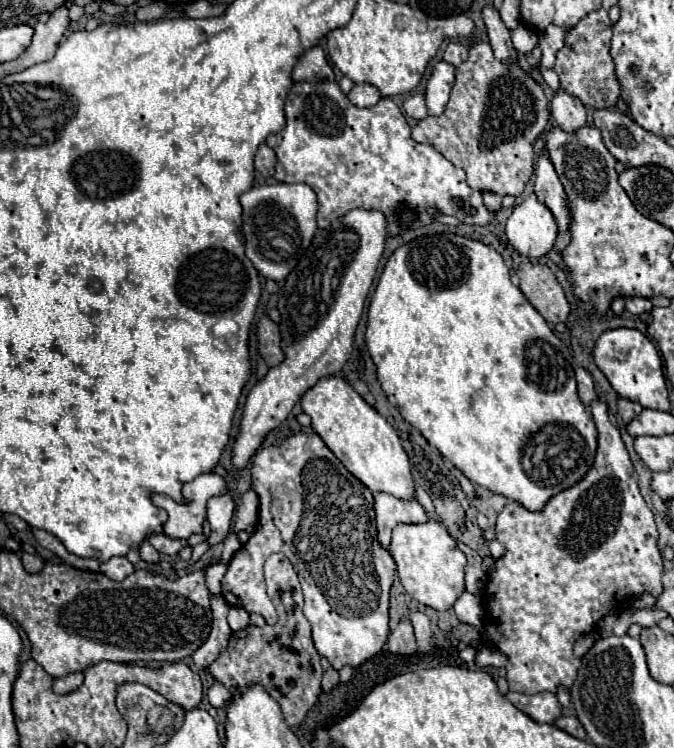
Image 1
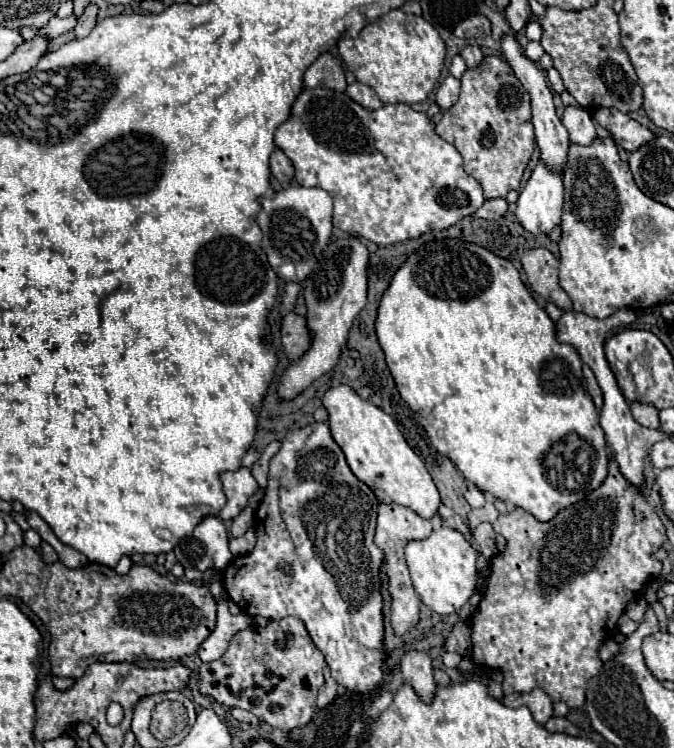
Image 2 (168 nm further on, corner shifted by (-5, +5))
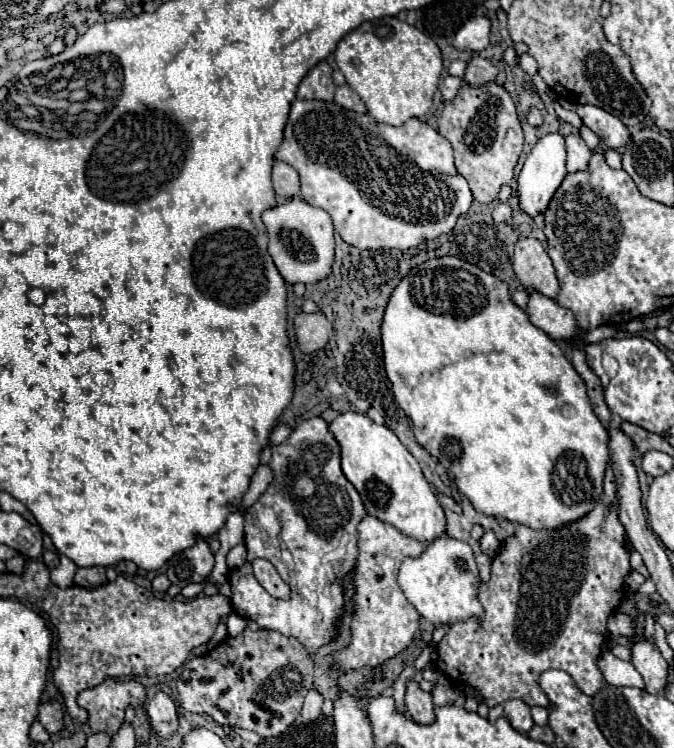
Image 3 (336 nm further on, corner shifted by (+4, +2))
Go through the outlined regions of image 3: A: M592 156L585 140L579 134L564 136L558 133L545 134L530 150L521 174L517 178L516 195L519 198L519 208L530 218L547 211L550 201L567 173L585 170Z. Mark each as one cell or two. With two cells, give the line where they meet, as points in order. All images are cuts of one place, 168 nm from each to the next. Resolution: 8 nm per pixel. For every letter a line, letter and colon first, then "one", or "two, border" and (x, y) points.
A: two, border (564, 137), (565, 166), (568, 172)

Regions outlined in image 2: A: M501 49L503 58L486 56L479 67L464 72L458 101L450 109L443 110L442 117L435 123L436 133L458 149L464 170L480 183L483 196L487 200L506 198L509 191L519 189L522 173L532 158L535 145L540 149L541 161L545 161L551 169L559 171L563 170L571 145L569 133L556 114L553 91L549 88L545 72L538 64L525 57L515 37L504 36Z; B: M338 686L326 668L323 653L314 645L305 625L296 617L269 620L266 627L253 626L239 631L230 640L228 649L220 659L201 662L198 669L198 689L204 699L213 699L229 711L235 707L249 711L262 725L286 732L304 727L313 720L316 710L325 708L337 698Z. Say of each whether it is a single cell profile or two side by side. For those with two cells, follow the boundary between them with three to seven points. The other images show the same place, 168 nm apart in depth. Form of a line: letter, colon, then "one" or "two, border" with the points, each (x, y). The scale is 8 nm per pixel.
A: two, border (503, 57), (529, 96), (531, 125), (536, 144)
B: two, border (325, 667), (322, 670), (323, 680), (315, 699), (317, 709)

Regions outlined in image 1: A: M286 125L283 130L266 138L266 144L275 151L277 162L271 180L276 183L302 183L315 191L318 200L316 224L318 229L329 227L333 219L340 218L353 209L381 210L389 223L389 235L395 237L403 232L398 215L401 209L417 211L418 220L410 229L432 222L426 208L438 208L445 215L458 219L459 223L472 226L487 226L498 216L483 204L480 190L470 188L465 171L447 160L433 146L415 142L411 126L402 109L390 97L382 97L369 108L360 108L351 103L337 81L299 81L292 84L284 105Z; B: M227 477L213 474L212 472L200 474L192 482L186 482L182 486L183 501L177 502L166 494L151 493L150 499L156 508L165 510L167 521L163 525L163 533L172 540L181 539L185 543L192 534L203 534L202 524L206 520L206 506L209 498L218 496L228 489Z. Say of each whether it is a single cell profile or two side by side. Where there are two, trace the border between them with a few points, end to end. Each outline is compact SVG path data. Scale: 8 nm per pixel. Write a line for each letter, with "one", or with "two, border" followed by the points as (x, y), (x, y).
A: one
B: one

